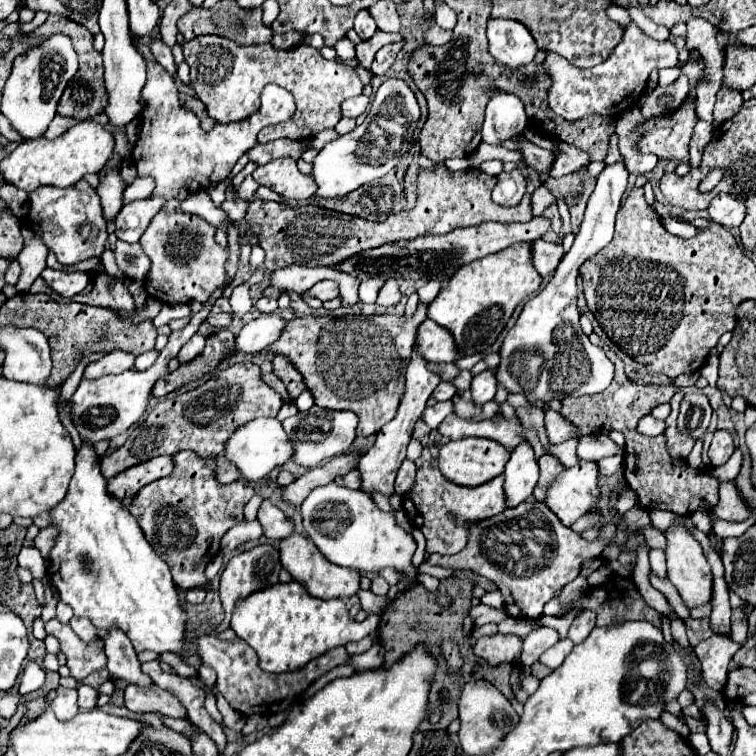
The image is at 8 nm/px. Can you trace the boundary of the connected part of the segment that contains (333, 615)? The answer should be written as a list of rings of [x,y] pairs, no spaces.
[[[298,582],[276,584],[268,590],[260,590],[240,600],[234,618],[232,630],[258,654],[258,664],[264,672],[282,674],[304,668],[310,660],[326,654],[332,648],[346,646],[352,640],[362,640],[378,628],[378,616],[370,614],[364,622],[350,618],[346,604],[336,600],[318,600],[312,598],[306,588]]]

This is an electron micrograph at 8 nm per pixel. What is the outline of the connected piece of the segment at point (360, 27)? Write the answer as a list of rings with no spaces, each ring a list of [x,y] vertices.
[[[360,10],[360,14],[354,20],[354,30],[362,40],[368,40],[374,36],[376,32],[376,22],[374,18],[368,14],[368,10]]]

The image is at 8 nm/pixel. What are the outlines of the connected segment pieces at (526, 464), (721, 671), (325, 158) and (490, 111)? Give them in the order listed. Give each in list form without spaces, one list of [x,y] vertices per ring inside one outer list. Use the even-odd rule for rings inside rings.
[[[522,442],[510,456],[504,470],[506,508],[514,508],[532,496],[538,482],[538,462],[528,442]]]
[[[712,634],[712,638],[700,642],[694,652],[702,664],[702,676],[704,682],[716,690],[722,692],[724,684],[728,680],[728,662],[736,654],[740,646],[732,642],[732,638],[722,634]]]
[[[368,122],[360,124],[360,126],[358,126],[354,132],[350,132],[350,134],[338,136],[336,140],[328,142],[328,144],[318,152],[318,156],[316,156],[314,162],[312,162],[312,172],[310,172],[310,178],[312,178],[312,180],[316,182],[316,186],[318,186],[318,190],[316,190],[316,196],[318,196],[318,198],[342,198],[342,196],[350,194],[352,190],[360,188],[362,184],[368,184],[368,182],[372,182],[372,180],[378,180],[378,178],[386,176],[386,174],[398,164],[398,160],[390,160],[390,158],[382,160],[380,164],[368,164],[368,162],[364,160],[364,156],[358,156],[358,154],[356,154],[358,144],[362,142],[366,130],[368,130]]]
[[[492,92],[486,106],[486,120],[482,126],[482,142],[502,146],[508,138],[518,136],[526,128],[524,104],[518,96],[506,92]]]

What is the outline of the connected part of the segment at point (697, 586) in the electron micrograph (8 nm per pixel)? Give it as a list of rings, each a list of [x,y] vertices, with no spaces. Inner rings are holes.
[[[674,522],[664,534],[666,534],[666,542],[668,542],[664,548],[666,562],[668,562],[668,580],[678,588],[678,592],[688,608],[710,602],[710,596],[712,596],[712,578],[710,576],[712,574],[710,574],[710,566],[706,562],[700,542],[692,536],[692,532],[682,522]]]

